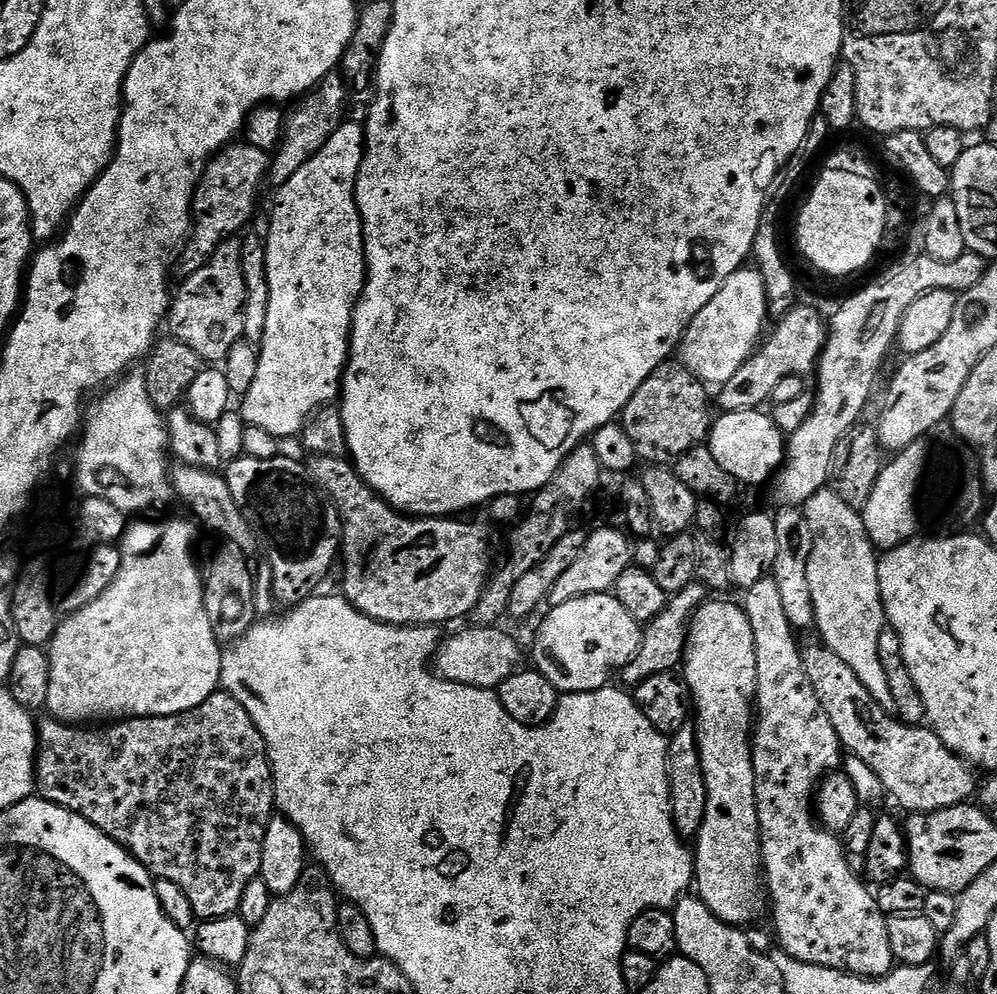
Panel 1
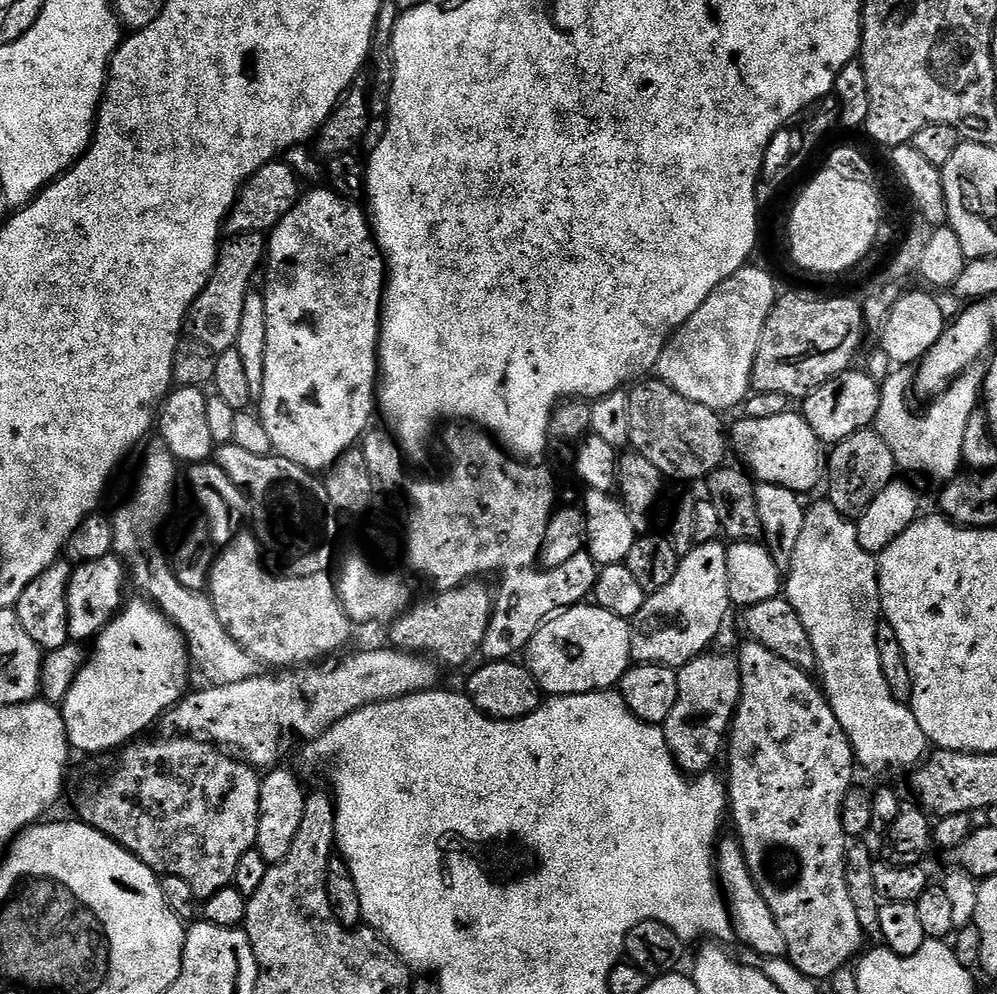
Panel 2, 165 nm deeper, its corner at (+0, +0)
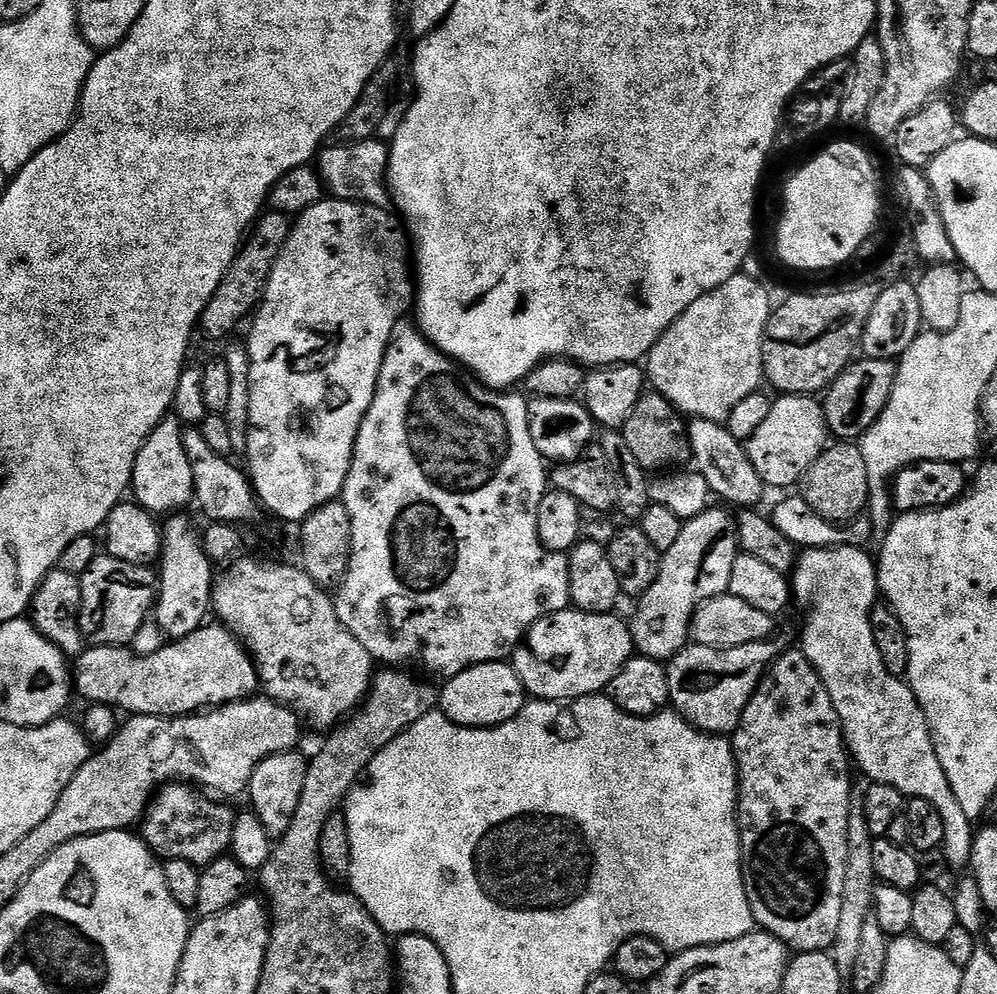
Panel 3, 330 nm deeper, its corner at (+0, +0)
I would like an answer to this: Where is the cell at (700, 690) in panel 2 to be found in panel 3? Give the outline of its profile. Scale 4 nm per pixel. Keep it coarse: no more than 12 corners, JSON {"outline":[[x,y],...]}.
{"outline":[[775,639],[692,642],[667,661],[670,704],[700,732],[736,731]]}

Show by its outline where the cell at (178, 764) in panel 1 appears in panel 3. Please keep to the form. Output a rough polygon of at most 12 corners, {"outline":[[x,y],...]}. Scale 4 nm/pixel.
{"outline":[[187,782],[152,797],[138,835],[197,866],[231,849],[237,817]]}

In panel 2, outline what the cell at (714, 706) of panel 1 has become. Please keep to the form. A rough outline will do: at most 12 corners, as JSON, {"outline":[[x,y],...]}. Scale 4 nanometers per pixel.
{"outline":[[739,840],[714,857],[735,939],[787,957],[786,938],[746,866]]}

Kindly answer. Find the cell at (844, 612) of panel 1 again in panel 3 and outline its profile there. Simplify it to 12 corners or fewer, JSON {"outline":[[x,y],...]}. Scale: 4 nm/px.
{"outline":[[809,548],[790,576],[802,651],[855,767],[942,814],[949,869],[972,863],[915,694],[886,670],[864,548]]}

